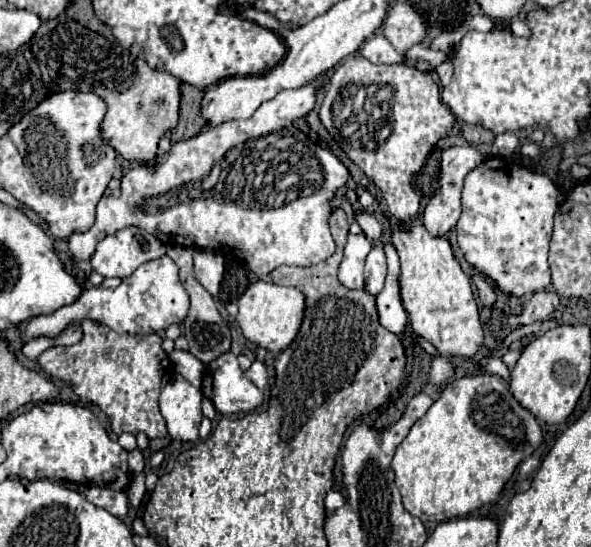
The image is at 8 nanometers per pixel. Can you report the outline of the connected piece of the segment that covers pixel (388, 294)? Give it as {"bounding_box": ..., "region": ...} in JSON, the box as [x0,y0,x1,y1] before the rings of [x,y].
{"bounding_box":[377,243,407,333],"region":[[[381,243],[387,255],[387,263],[389,263],[389,273],[387,273],[387,283],[385,289],[377,295],[377,313],[379,313],[379,323],[391,331],[391,333],[403,333],[405,325],[407,325],[407,313],[401,305],[399,299],[399,285],[397,285],[397,277],[399,277],[399,255],[395,251],[393,245],[389,243]]]}

